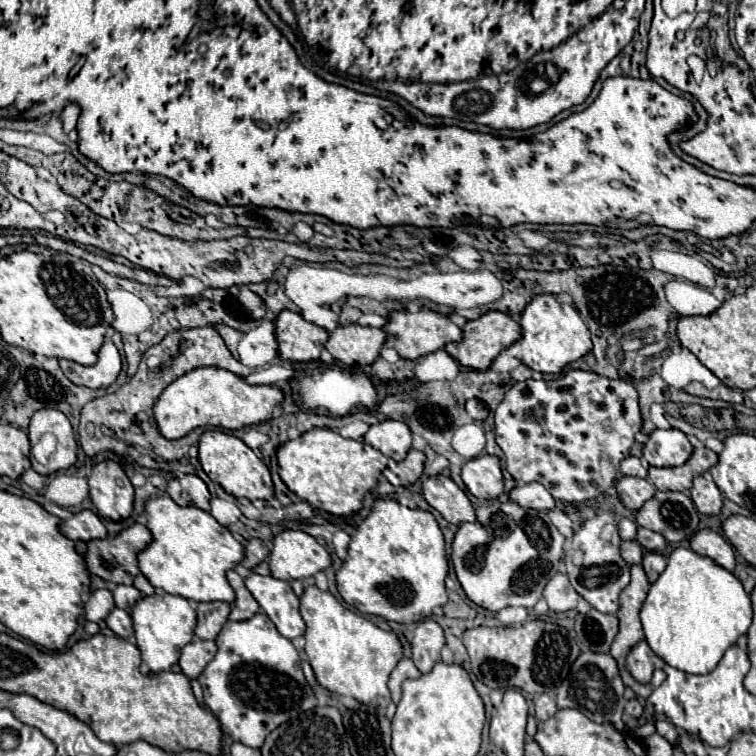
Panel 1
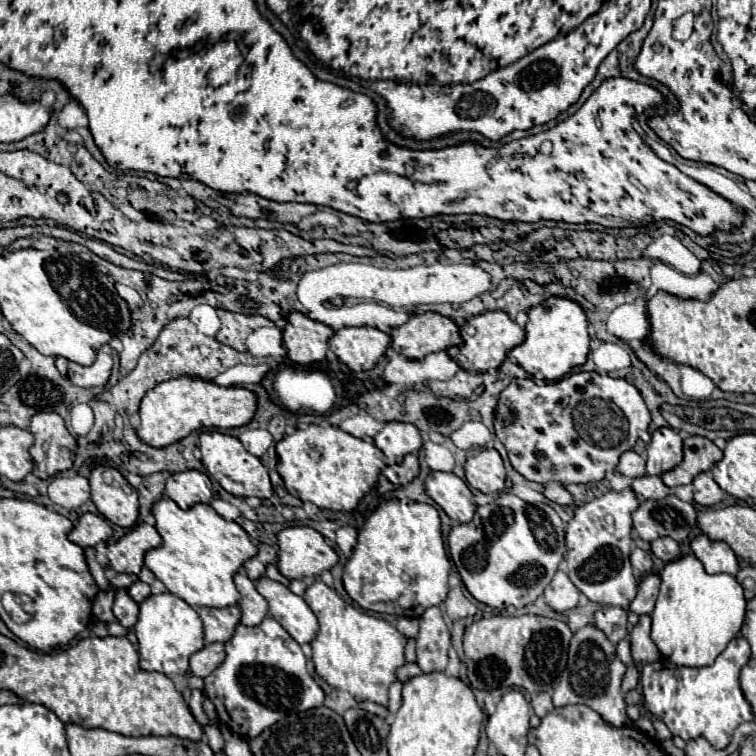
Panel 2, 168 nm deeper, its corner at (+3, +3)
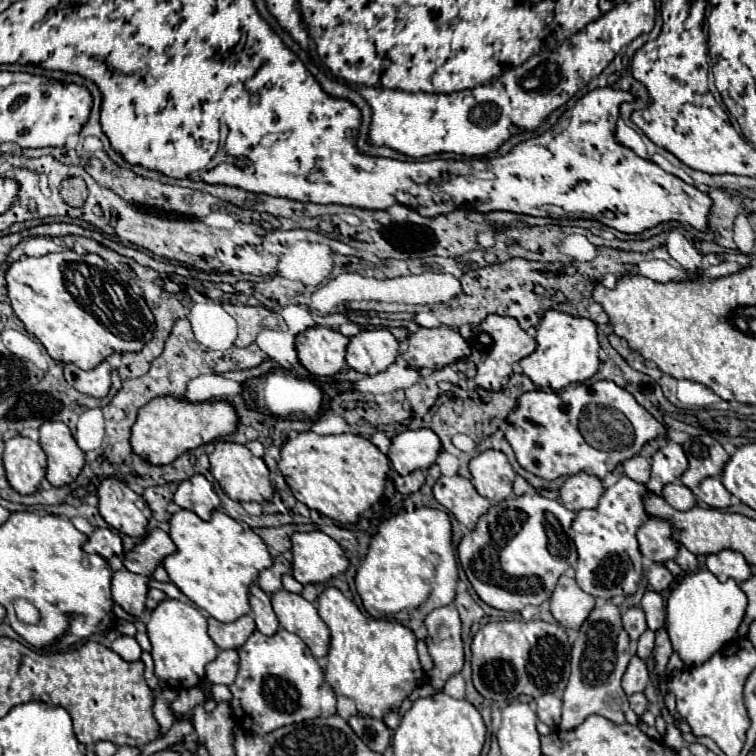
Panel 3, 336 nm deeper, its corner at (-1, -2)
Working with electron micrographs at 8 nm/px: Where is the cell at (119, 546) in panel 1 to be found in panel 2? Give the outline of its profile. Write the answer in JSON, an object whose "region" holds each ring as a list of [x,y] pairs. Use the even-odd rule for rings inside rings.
{"region":[[[138,524],[134,530],[124,534],[118,542],[106,544],[106,554],[110,566],[116,572],[140,574],[144,566],[144,556],[148,550],[154,550],[162,544],[162,536],[150,524]]]}

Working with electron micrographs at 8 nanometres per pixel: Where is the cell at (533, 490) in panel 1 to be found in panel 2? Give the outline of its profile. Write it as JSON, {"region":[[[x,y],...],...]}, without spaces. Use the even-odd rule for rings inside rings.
{"region":[[[548,482],[548,484],[546,484],[546,490],[544,490],[544,496],[546,496],[548,500],[560,504],[560,506],[568,506],[568,504],[572,504],[572,500],[574,500],[572,494],[570,494],[562,484],[558,484],[558,482]]]}

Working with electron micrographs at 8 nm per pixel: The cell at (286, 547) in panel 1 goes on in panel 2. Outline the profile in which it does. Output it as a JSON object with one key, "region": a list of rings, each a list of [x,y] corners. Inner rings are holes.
{"region":[[[290,526],[278,532],[278,570],[288,580],[318,576],[338,562],[324,536],[310,526]]]}

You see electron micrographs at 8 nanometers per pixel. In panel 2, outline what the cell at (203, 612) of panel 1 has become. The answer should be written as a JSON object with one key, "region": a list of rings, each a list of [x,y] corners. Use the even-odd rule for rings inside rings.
{"region":[[[196,608],[204,624],[206,642],[228,642],[240,624],[240,608]]]}

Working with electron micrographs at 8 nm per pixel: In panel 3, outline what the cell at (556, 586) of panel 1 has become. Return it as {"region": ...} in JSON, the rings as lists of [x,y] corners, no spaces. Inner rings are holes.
{"region":[[[562,575],[552,597],[550,597],[550,613],[564,627],[580,629],[594,607],[594,597],[584,593],[572,577]]]}

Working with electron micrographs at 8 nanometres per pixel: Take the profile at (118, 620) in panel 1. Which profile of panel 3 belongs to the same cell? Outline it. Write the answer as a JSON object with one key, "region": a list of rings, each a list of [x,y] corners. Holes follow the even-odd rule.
{"region":[[[126,569],[122,571],[116,571],[114,577],[112,577],[112,599],[132,617],[142,617],[146,607],[144,607],[144,601],[146,601],[146,593],[148,593],[148,577],[142,577],[142,575],[134,575]]]}

